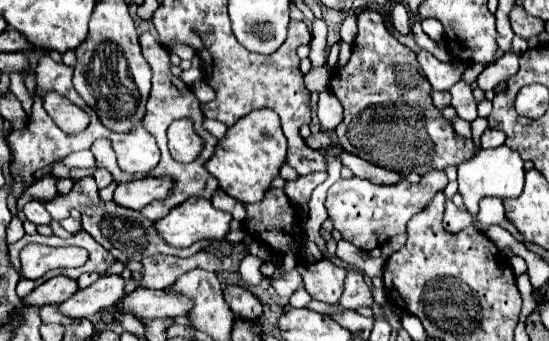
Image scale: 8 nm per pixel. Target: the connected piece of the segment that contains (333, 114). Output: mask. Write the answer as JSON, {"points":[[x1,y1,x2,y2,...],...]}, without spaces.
{"points":[[322,92,318,100,318,122,324,132,332,132,342,122,342,104,332,96,332,92]]}

